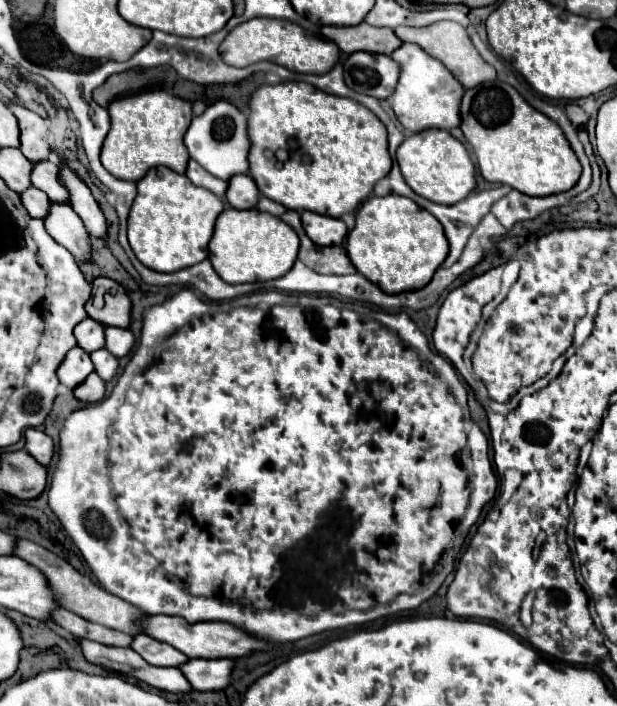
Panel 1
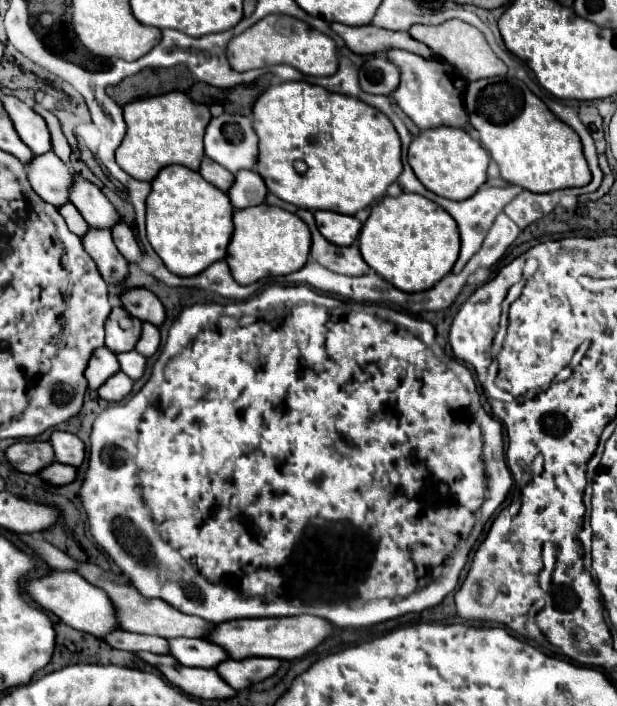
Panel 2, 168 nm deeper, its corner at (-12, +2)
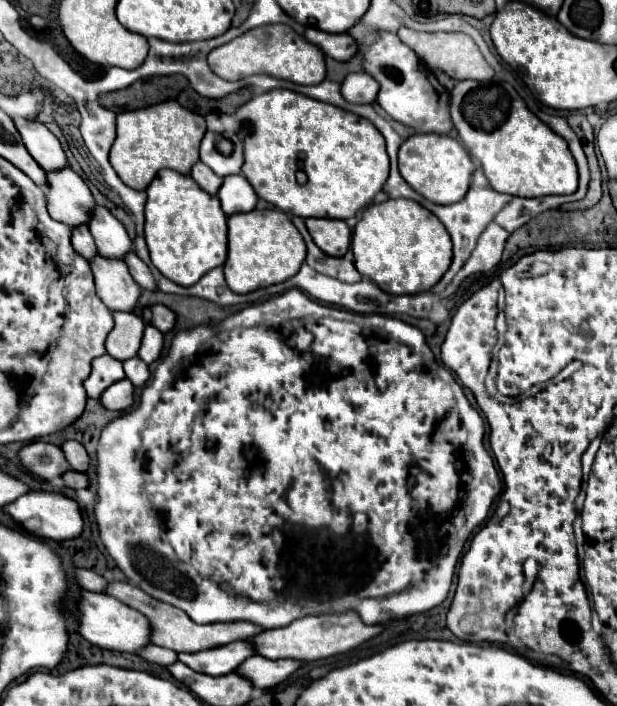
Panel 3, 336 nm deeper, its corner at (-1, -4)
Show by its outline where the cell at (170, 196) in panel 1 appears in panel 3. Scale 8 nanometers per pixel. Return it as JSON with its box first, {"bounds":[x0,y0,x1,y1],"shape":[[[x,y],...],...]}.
{"bounds":[145,169,227,285],"shape":[[[161,169],[157,177],[147,187],[147,203],[145,203],[145,241],[149,247],[149,255],[153,265],[177,285],[193,285],[207,271],[225,263],[227,257],[227,217],[221,211],[219,199],[209,195],[197,187],[197,183],[189,175],[181,175],[173,169]]]}

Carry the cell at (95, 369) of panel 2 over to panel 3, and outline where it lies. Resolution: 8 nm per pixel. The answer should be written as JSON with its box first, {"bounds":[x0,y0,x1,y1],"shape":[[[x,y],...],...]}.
{"bounds":[83,355,125,399],"shape":[[[101,355],[97,359],[93,359],[93,365],[91,365],[91,373],[89,377],[83,381],[83,387],[87,391],[89,397],[93,399],[99,399],[99,395],[109,387],[113,385],[115,381],[123,379],[125,373],[123,373],[123,365],[121,361],[109,357],[109,355]]]}

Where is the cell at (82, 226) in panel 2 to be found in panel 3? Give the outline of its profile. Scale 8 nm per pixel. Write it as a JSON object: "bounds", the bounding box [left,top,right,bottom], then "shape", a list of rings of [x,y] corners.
{"bounds":[71,225,97,259],"shape":[[[79,225],[79,227],[75,227],[75,229],[71,231],[71,243],[73,243],[75,251],[77,251],[79,255],[83,255],[85,259],[91,259],[91,257],[97,253],[95,243],[93,243],[93,237],[89,235],[87,225]]]}

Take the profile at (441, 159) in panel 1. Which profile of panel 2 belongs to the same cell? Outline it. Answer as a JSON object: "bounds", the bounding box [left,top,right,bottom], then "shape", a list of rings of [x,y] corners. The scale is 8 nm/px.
{"bounds":[408,127,490,201],"shape":[[[436,127],[422,131],[408,149],[408,163],[414,169],[416,177],[436,195],[462,201],[472,197],[478,187],[486,181],[486,167],[490,155],[486,149],[474,141],[464,129],[454,127]]]}

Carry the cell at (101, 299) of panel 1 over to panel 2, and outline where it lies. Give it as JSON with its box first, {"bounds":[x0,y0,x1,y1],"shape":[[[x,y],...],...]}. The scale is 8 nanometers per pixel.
{"bounds":[122,289,166,327],"shape":[[[128,289],[122,295],[122,307],[136,319],[160,327],[166,319],[162,301],[148,289]]]}

